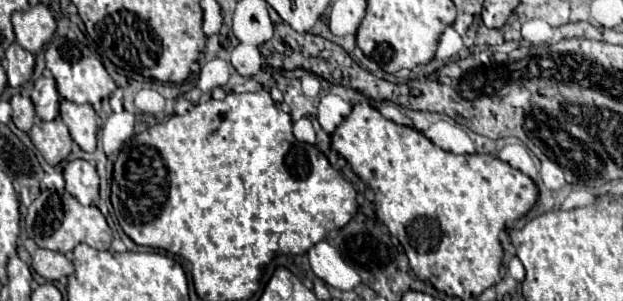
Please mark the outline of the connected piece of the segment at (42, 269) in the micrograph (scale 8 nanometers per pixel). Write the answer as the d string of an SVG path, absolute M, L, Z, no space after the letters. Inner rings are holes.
M37 249L33 255L33 269L47 281L57 281L61 277L71 275L73 263L63 253L55 253L49 249Z

